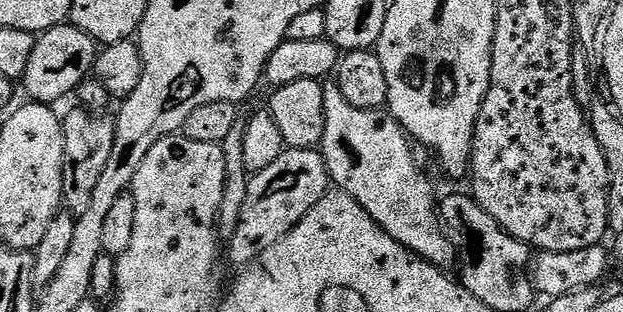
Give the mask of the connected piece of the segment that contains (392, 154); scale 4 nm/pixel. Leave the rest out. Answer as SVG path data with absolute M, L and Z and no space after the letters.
M327 82L323 84L325 94L325 134L321 151L327 173L331 176L331 183L342 195L352 196L360 206L367 211L369 218L389 234L401 246L405 246L421 259L427 260L434 268L450 269L450 264L457 260L457 249L453 241L447 236L440 223L437 196L431 189L425 173L419 169L415 156L411 153L412 141L394 116L386 111L374 108L361 110L357 106L349 106L341 94L338 83Z

